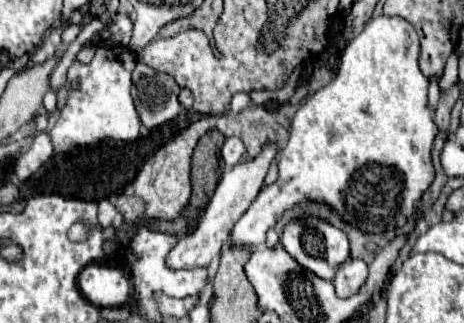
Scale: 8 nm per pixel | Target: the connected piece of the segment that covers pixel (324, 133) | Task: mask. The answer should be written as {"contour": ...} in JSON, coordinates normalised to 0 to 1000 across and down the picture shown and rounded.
{"contour":[[[804,53],[787,90],[752,127],[752,139],[744,146],[744,164],[735,176],[735,201],[731,220],[722,232],[722,245],[700,263],[696,276],[688,276],[675,300],[666,300],[649,337],[636,350],[631,362],[631,387],[627,387],[627,424],[619,437],[619,449],[601,467],[597,480],[597,505],[601,505],[601,554],[588,573],[575,573],[558,591],[554,616],[541,628],[541,641],[524,659],[524,672],[511,684],[511,697],[502,703],[502,759],[532,759],[532,765],[567,765],[571,759],[571,728],[584,703],[593,703],[593,690],[606,678],[610,653],[623,653],[657,622],[675,622],[675,628],[700,628],[713,641],[713,653],[722,653],[731,666],[735,684],[787,715],[787,721],[830,721],[830,715],[847,715],[847,709],[864,709],[881,690],[881,678],[890,678],[894,653],[899,653],[899,628],[912,610],[912,598],[925,585],[925,573],[938,554],[938,523],[929,505],[929,461],[933,461],[933,437],[942,424],[942,387],[933,381],[933,344],[920,325],[920,263],[925,245],[907,226],[903,195],[899,195],[899,170],[903,170],[903,115],[890,90],[886,71],[877,71],[864,53]]]}

